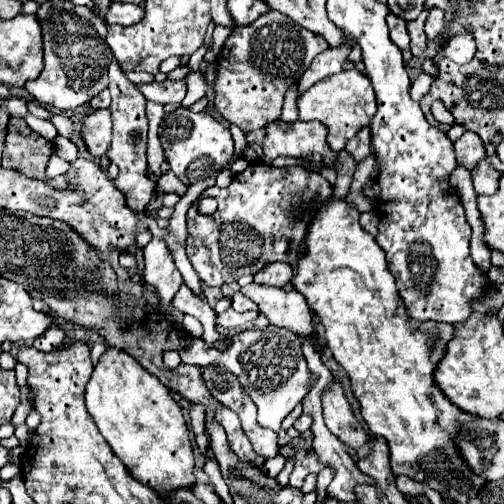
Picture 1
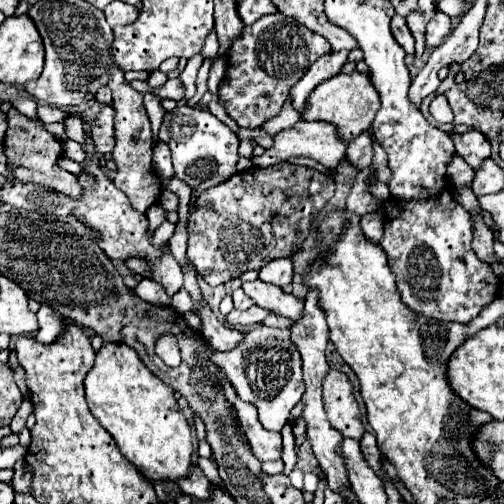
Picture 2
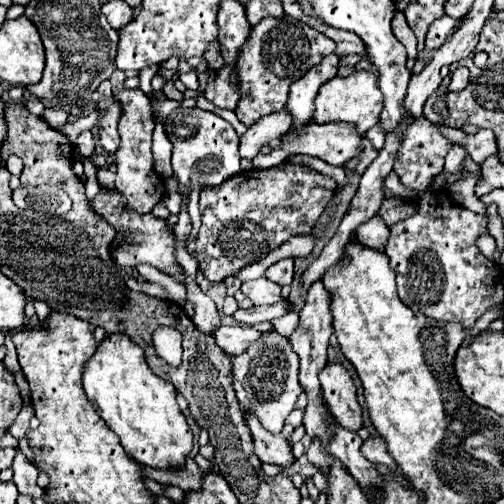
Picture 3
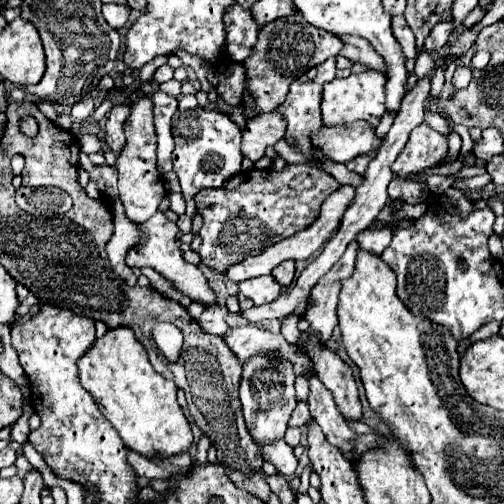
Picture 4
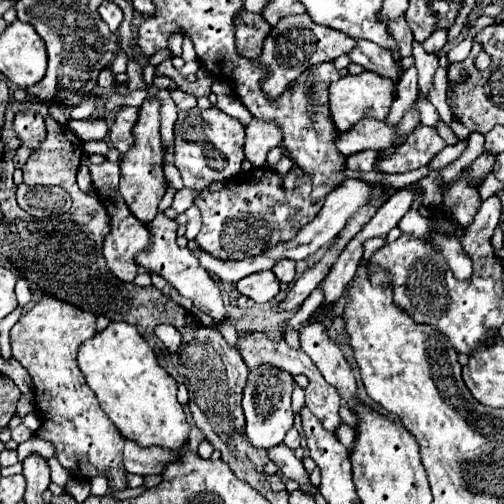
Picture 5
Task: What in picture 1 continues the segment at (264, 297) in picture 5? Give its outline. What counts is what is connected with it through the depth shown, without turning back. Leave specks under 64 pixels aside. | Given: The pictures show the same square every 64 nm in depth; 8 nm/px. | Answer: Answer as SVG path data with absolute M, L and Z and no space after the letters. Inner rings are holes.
M248 284L240 288L240 292L260 306L260 312L272 326L286 328L302 340L310 340L316 334L312 312L300 292L286 292L282 288L268 288L260 284Z

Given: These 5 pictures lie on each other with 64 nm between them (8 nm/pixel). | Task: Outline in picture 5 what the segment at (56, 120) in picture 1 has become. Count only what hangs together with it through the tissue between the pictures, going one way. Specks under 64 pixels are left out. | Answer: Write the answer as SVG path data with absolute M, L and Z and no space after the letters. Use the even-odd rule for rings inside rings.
M103 140L99 141L85 141L83 143L83 150L84 152L92 155L92 154L102 154L104 157L107 155L107 152L109 151L109 147L107 143Z

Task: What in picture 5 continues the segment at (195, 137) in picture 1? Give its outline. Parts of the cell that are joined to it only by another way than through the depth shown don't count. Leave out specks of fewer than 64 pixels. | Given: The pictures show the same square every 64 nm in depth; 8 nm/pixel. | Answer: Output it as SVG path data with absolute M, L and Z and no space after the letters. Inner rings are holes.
M198 106L186 112L178 112L178 120L174 126L174 166L182 174L184 188L202 190L214 182L228 180L240 172L240 164L244 160L244 126L218 110L216 106L208 110L200 110Z

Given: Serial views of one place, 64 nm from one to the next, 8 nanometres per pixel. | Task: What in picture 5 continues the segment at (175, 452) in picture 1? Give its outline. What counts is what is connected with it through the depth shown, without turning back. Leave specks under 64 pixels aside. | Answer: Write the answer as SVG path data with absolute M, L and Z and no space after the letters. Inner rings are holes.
M112 322L104 332L98 332L82 344L77 363L102 410L124 438L142 448L160 446L168 450L180 450L188 442L190 426L180 402L176 400L178 384L164 372L164 368L160 368L154 350L144 342L134 326Z

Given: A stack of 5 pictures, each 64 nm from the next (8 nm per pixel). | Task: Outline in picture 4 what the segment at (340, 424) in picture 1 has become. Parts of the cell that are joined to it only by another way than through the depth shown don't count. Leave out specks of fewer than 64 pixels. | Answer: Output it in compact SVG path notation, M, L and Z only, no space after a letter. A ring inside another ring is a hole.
M310 336L308 340L308 354L316 364L316 376L332 392L338 412L346 420L362 420L362 408L352 370L334 352L322 348L316 336Z

